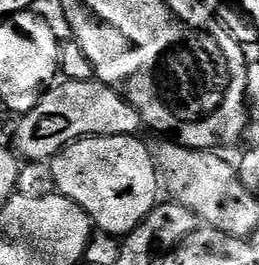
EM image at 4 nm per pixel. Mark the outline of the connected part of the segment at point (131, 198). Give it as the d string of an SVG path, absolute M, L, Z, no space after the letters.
M93 135L86 139L79 139L64 147L51 160L54 169L56 190L65 195L74 205L78 205L92 218L92 226L97 231L105 231L117 237L129 235L156 207L162 179L158 174L158 163L148 152L146 144L136 135Z

